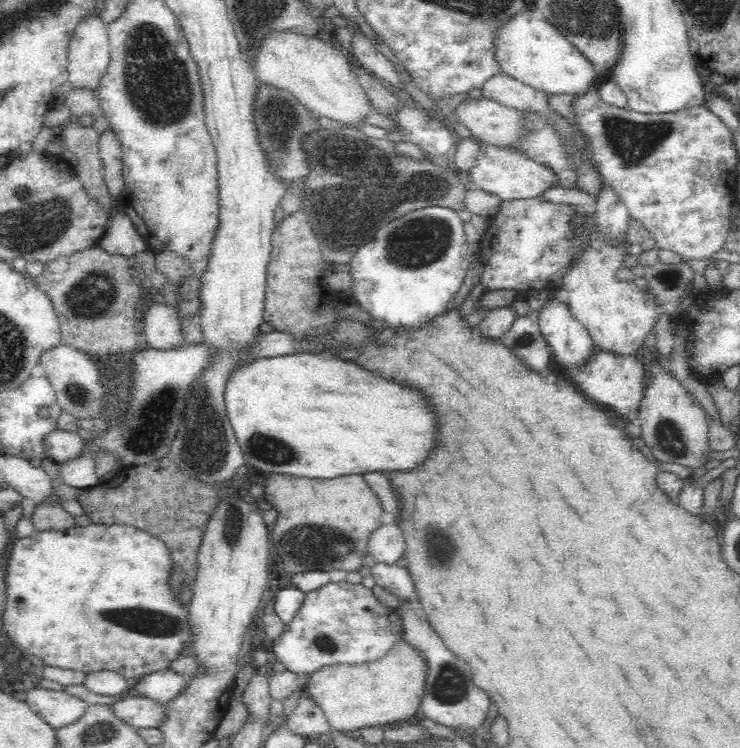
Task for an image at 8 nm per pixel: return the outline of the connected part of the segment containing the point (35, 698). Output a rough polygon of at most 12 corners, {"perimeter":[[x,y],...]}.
{"perimeter":[[37,686],[26,692],[31,712],[57,729],[87,710],[78,696]]}

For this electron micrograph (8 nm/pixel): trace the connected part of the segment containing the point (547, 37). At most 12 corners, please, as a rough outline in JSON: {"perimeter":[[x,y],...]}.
{"perimeter":[[520,14],[503,72],[551,96],[595,92],[595,64],[550,22]]}

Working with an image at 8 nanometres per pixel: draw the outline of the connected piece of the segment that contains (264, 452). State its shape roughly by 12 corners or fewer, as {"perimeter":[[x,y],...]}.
{"perimeter":[[258,358],[227,384],[246,464],[412,472],[426,394],[357,361]]}

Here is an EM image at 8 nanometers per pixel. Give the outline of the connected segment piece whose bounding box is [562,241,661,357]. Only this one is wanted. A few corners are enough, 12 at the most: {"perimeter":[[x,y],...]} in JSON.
{"perimeter":[[596,241],[562,288],[602,353],[635,357],[660,314]]}

